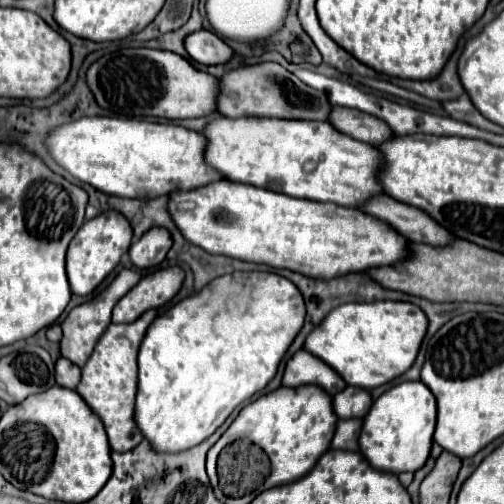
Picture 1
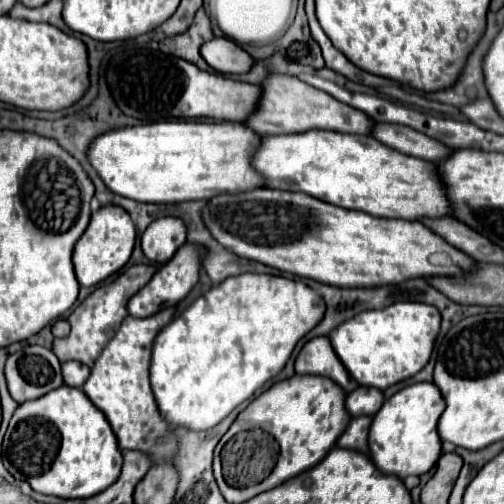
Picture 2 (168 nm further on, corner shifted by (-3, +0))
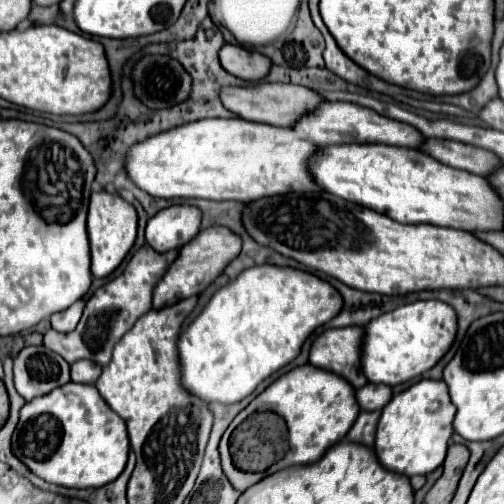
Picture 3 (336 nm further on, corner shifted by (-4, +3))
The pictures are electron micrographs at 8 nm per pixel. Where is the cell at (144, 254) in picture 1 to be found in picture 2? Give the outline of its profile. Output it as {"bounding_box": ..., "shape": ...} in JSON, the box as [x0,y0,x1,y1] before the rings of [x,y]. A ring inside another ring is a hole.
{"bounding_box":[142,217,186,263],"shape":[[[164,217],[148,225],[142,235],[142,251],[152,263],[168,263],[186,243],[186,227],[180,219]]]}

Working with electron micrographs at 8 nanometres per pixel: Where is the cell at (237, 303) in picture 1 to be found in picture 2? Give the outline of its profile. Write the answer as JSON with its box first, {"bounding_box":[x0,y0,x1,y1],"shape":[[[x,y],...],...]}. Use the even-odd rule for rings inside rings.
{"bounding_box":[150,273,322,431],"shape":[[[242,273],[224,279],[198,297],[180,317],[172,319],[156,337],[150,361],[150,385],[158,411],[174,427],[206,431],[216,427],[240,403],[250,399],[266,381],[276,377],[290,359],[296,343],[322,319],[322,297],[298,279],[280,275]]]}

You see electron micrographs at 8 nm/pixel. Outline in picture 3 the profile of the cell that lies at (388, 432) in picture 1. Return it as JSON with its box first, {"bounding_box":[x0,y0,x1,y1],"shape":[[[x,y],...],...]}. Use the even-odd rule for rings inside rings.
{"bounding_box":[375,380,455,476],"shape":[[[419,380],[411,388],[399,392],[383,408],[377,436],[375,452],[379,462],[391,470],[405,476],[429,474],[443,464],[449,438],[453,434],[455,406],[449,400],[449,392],[443,380]]]}

